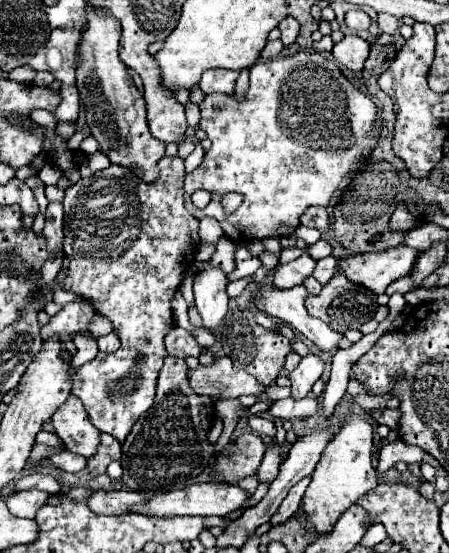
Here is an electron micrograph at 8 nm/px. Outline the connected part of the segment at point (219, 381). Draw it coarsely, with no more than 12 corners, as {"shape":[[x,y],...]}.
{"shape":[[229,357],[189,369],[195,393],[213,399],[259,395],[259,385]]}

